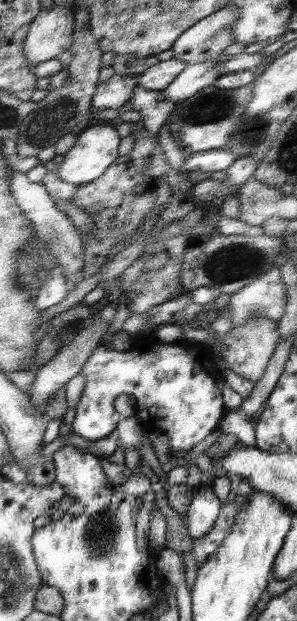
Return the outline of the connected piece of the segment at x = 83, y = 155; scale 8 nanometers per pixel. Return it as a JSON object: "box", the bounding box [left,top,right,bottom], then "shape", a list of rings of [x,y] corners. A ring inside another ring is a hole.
{"box":[58,125,121,186],"shape":[[[113,125],[85,128],[59,163],[58,176],[77,186],[97,180],[118,160],[119,140],[121,138]]]}

